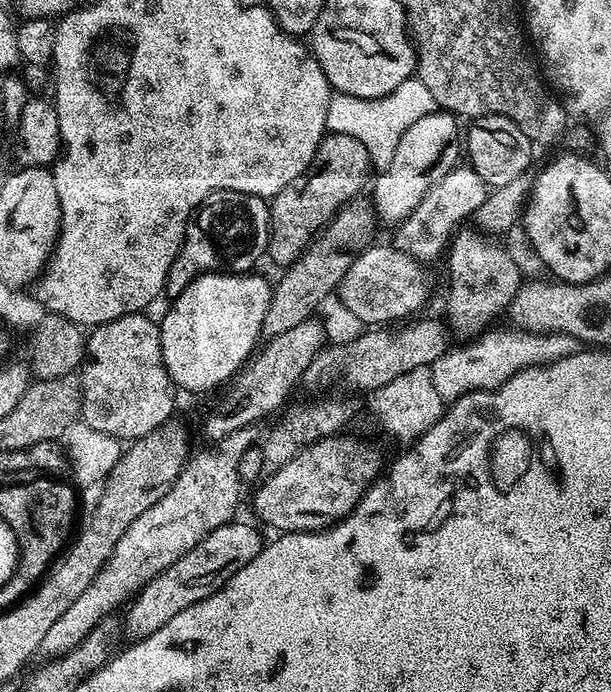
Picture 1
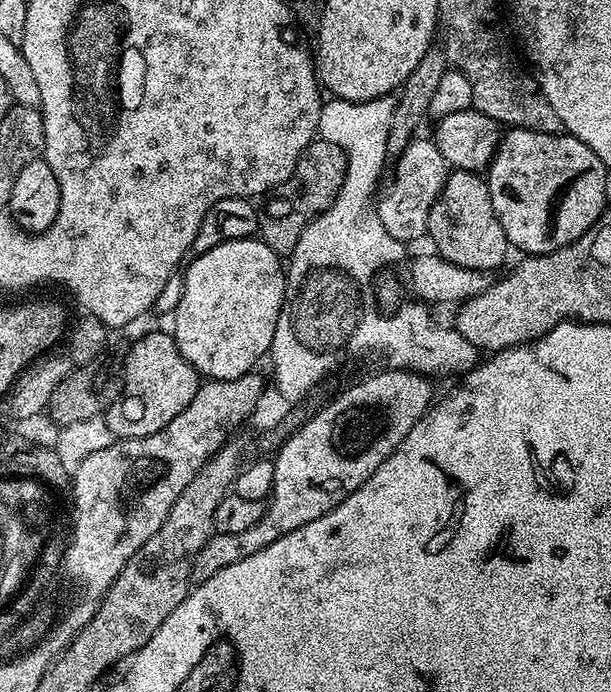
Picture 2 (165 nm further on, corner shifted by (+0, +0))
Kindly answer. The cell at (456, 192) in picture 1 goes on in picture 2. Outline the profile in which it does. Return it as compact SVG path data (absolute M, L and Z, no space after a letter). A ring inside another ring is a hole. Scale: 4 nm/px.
M415 138L394 162L392 184L384 196L377 199L379 220L386 232L405 244L421 240L427 235L429 214L439 198L450 173L450 164L431 139Z

